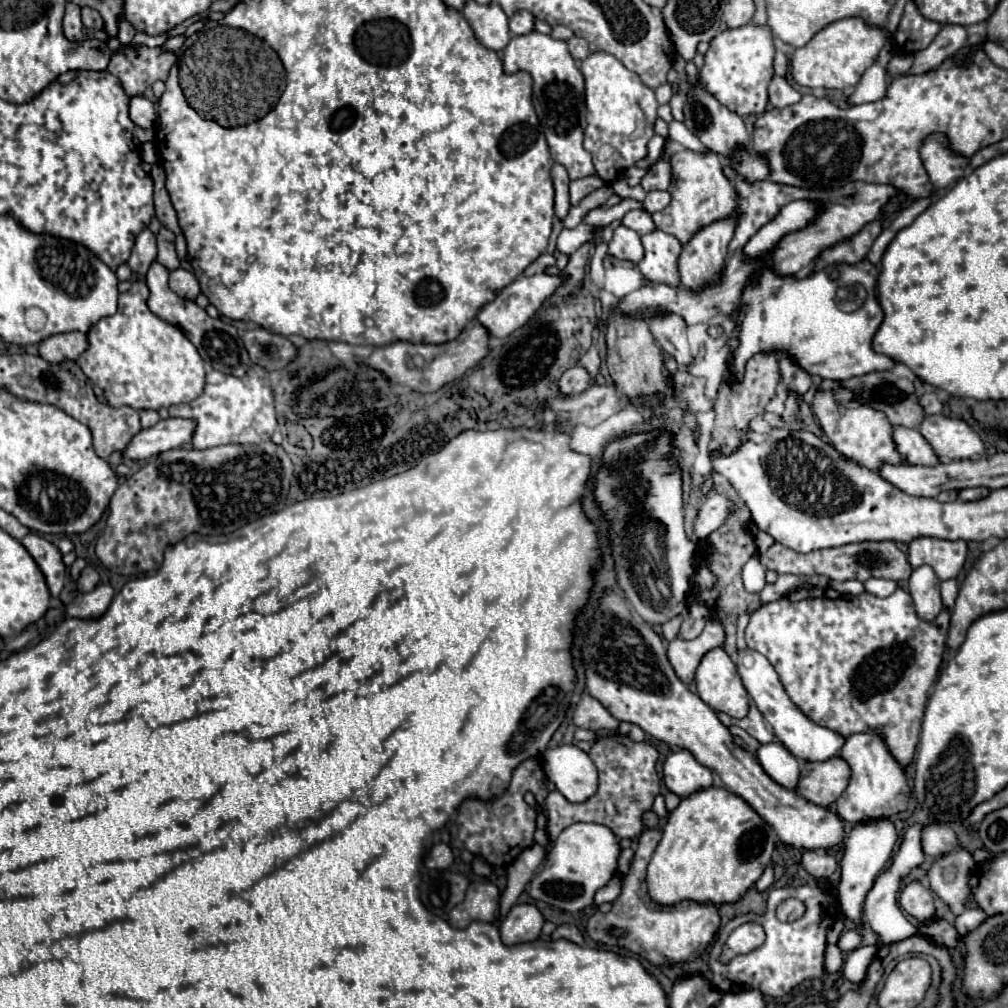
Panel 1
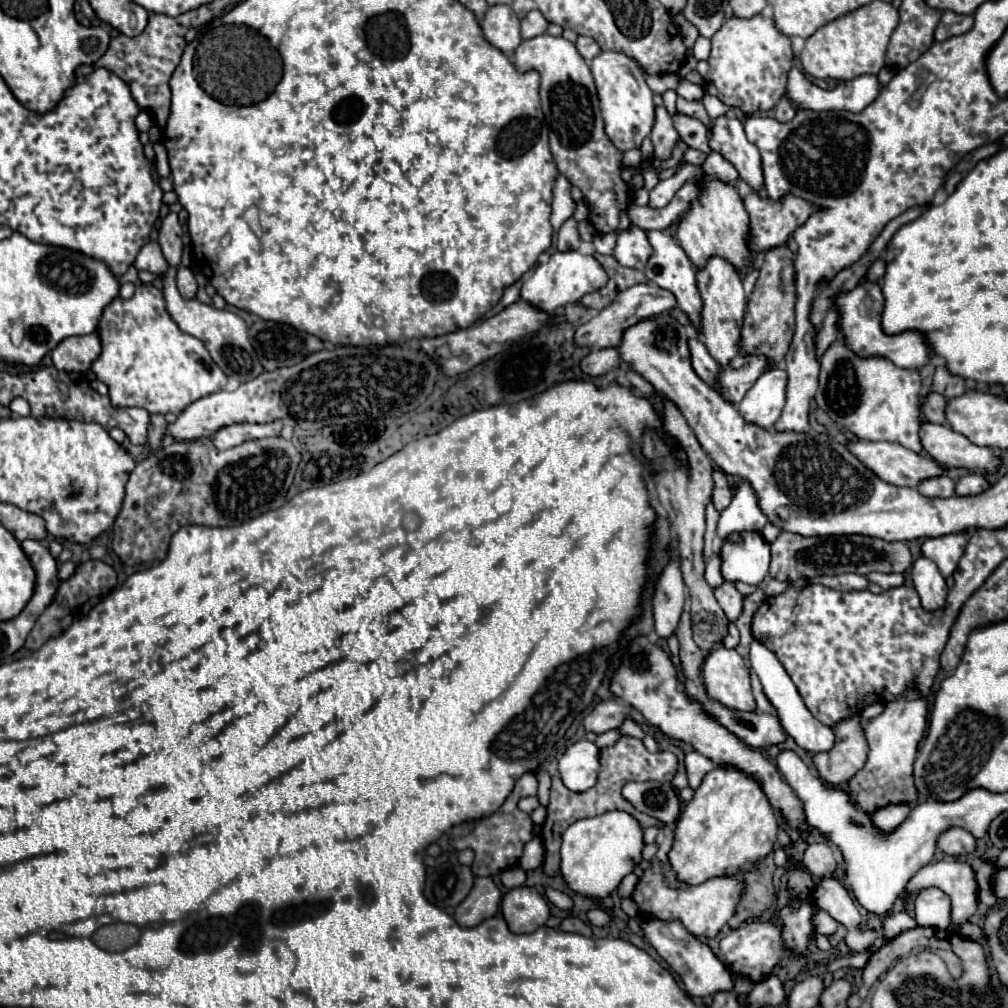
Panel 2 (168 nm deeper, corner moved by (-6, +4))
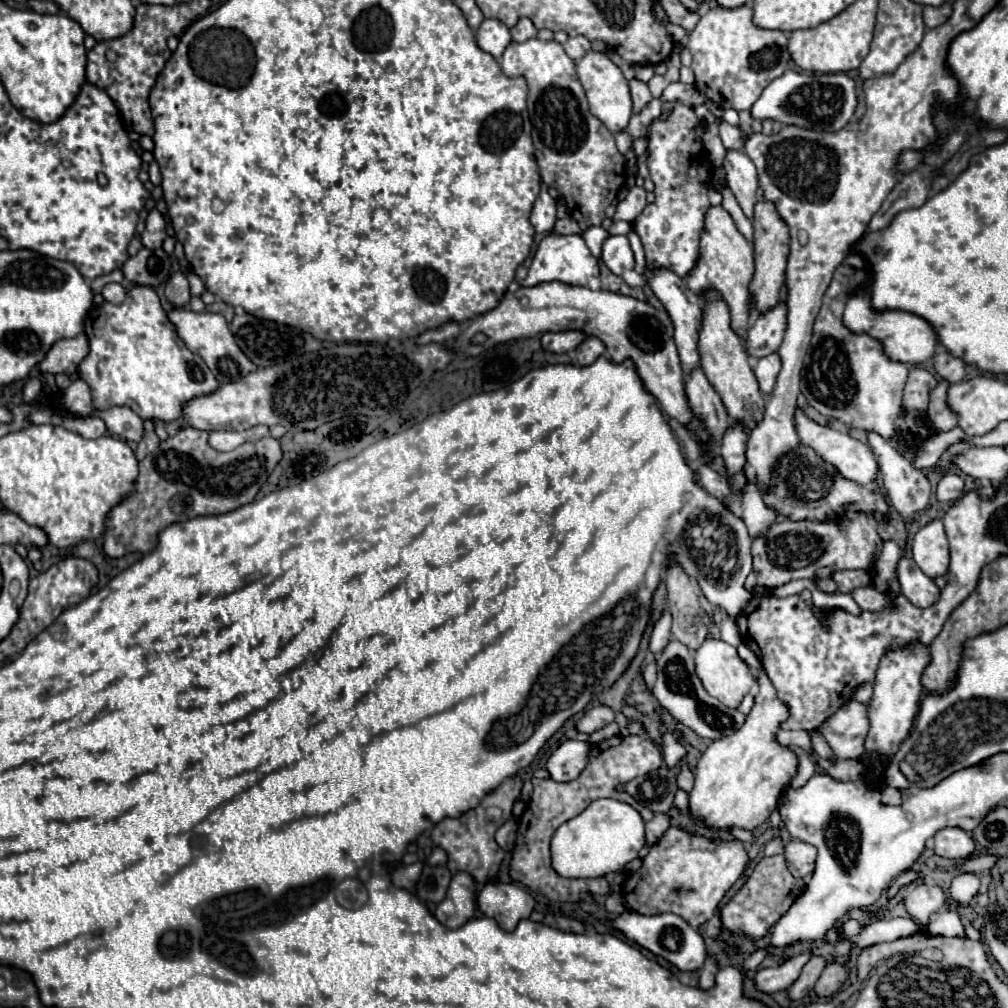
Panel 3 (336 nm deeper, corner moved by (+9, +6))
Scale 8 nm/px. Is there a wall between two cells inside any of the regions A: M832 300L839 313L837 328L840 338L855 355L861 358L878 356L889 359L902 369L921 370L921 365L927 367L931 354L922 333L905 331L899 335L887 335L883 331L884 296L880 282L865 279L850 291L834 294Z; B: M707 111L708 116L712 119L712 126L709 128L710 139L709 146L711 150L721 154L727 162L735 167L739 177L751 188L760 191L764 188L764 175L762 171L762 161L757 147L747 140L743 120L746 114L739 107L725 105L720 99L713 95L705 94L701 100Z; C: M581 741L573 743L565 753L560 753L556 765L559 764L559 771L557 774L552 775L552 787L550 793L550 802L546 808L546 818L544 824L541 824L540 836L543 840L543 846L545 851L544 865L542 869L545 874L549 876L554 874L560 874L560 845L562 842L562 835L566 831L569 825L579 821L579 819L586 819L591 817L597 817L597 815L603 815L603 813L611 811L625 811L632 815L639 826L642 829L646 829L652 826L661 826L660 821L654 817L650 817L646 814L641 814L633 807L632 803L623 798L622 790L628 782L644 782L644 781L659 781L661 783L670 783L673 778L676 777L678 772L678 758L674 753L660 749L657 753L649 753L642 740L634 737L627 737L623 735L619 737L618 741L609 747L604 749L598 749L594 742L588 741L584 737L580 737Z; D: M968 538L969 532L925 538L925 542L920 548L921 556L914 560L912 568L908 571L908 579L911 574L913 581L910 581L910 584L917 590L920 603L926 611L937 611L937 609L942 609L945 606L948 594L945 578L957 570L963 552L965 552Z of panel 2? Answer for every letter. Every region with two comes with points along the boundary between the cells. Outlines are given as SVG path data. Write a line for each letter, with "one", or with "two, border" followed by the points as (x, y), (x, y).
A: one
B: two, border (712, 119), (724, 115), (738, 118), (742, 121)
C: two, border (600, 750), (599, 772), (596, 781), (586, 790), (582, 792), (570, 790), (556, 774)
D: two, border (921, 556), (930, 558), (944, 578)

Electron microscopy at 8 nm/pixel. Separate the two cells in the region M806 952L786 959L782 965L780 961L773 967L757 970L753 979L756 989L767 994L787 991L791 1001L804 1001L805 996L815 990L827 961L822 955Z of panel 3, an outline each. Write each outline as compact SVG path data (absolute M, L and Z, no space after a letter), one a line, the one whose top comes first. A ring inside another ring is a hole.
M806 952L786 959L782 965L780 961L773 967L757 970L758 973L753 979L756 989L767 994L787 991L798 979L806 962L810 960L811 953Z
M811 954L798 979L787 990L791 1001L796 1002L796 999L800 999L802 1002L811 990L815 990L816 982L826 967L826 961L822 955Z

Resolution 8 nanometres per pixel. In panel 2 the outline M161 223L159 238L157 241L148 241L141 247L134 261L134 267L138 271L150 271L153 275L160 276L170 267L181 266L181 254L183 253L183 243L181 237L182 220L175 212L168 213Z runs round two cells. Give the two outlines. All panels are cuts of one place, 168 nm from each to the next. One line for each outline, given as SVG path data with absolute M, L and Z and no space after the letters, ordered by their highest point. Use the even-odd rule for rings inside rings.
M175 212L168 213L161 223L158 242L163 252L163 257L170 267L178 268L181 266L181 254L183 253L183 243L181 237L184 234L182 230L182 220L179 222L180 215Z
M149 240L145 243L145 245L141 247L134 261L134 267L136 267L138 271L150 271L156 276L165 273L165 270L167 270L169 266L170 265L167 264L167 261L163 257L163 252L158 240Z

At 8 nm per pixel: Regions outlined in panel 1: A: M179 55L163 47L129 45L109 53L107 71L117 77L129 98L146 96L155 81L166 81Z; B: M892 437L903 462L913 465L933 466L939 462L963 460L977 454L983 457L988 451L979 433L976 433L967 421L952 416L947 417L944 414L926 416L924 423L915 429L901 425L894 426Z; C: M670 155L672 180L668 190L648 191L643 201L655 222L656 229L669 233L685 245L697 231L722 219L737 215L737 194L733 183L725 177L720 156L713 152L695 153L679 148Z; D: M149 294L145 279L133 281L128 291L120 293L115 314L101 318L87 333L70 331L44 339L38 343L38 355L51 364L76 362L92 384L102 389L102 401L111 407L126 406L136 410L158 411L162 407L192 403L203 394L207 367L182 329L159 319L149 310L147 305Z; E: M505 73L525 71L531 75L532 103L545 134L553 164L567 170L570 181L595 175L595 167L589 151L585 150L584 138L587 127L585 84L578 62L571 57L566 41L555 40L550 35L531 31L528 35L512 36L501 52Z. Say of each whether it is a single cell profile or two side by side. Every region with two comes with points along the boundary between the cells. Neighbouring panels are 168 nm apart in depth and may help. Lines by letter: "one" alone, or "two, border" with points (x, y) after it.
A: one
B: two, border (918, 428), (917, 430), (932, 446), (940, 461)
C: two, border (668, 189), (670, 193), (668, 205), (651, 214)
D: two, border (86, 333), (87, 347), (76, 361)
E: one

